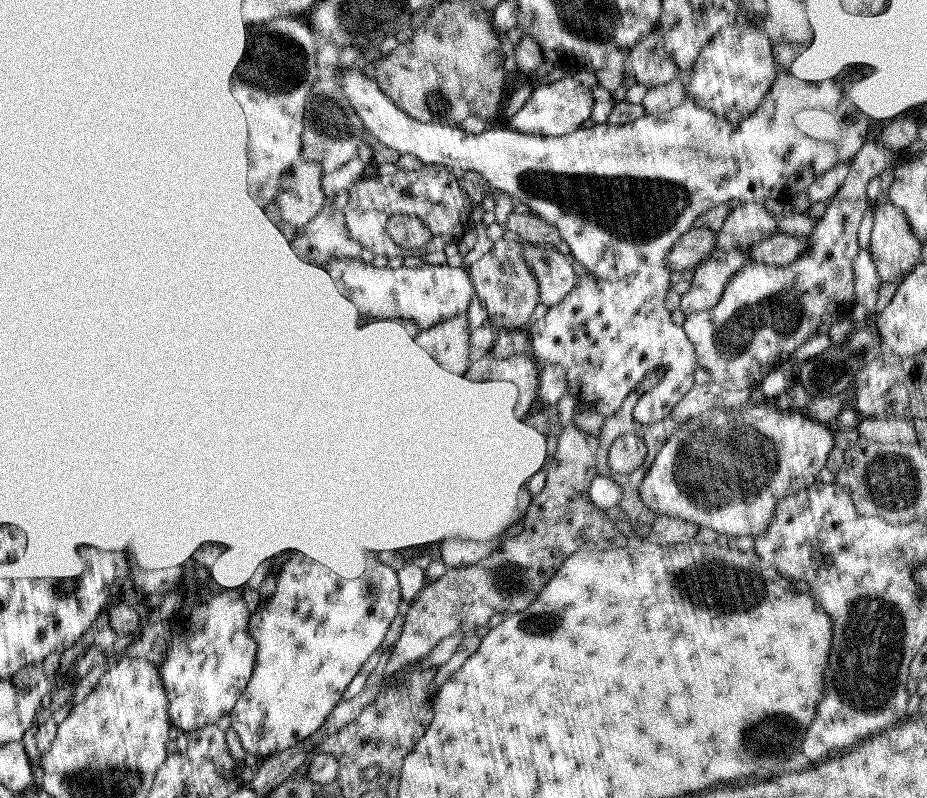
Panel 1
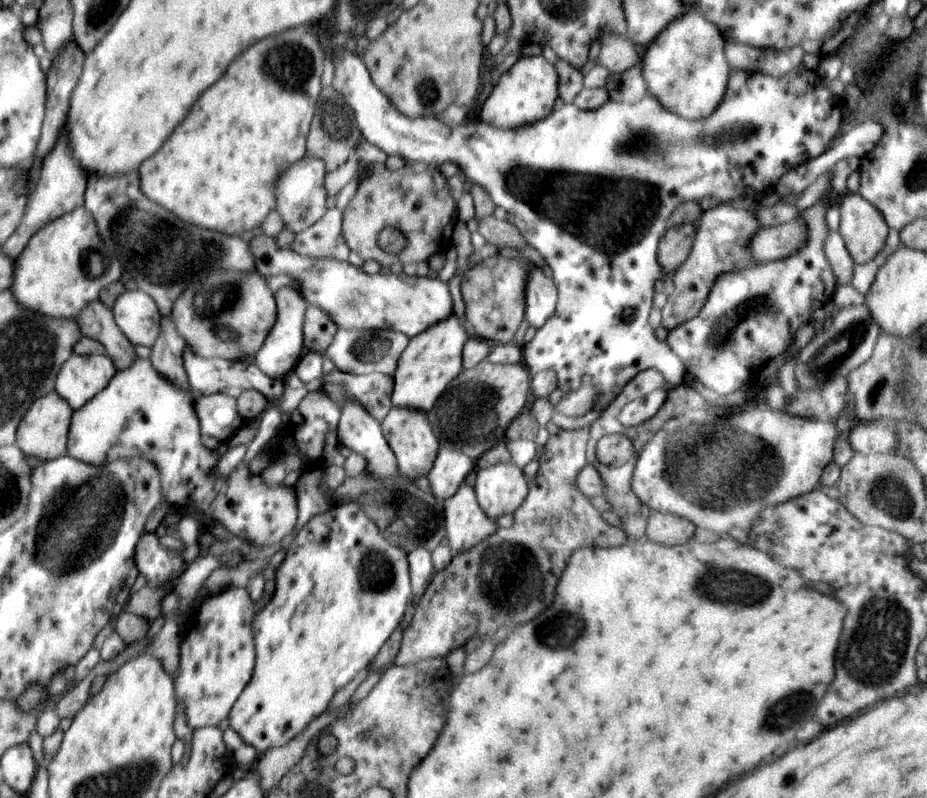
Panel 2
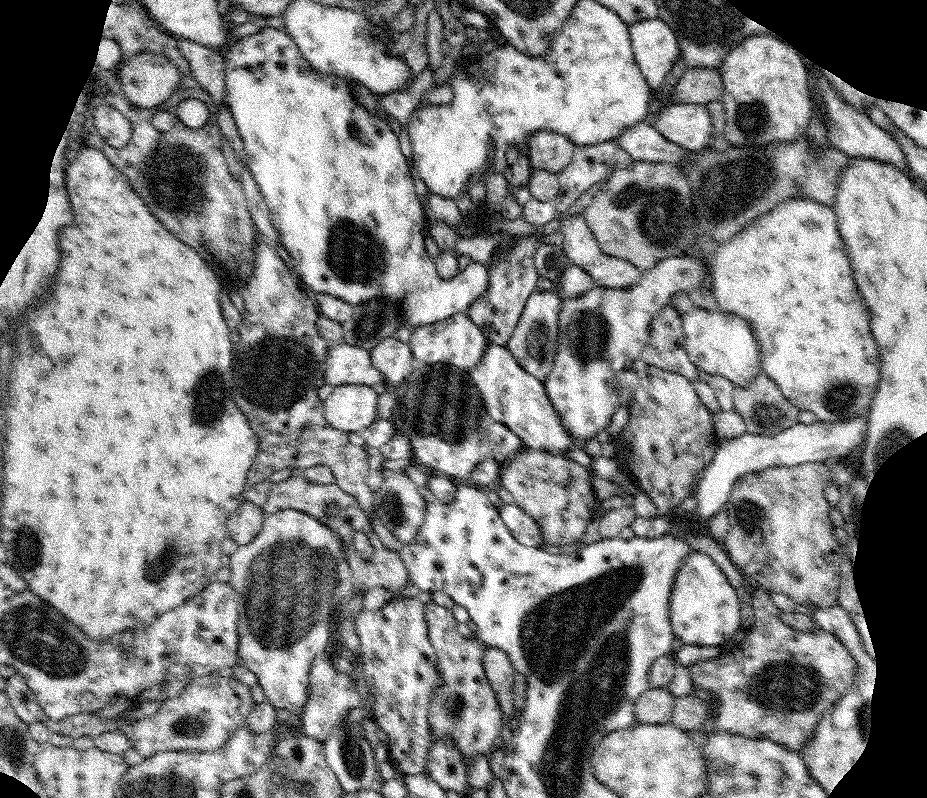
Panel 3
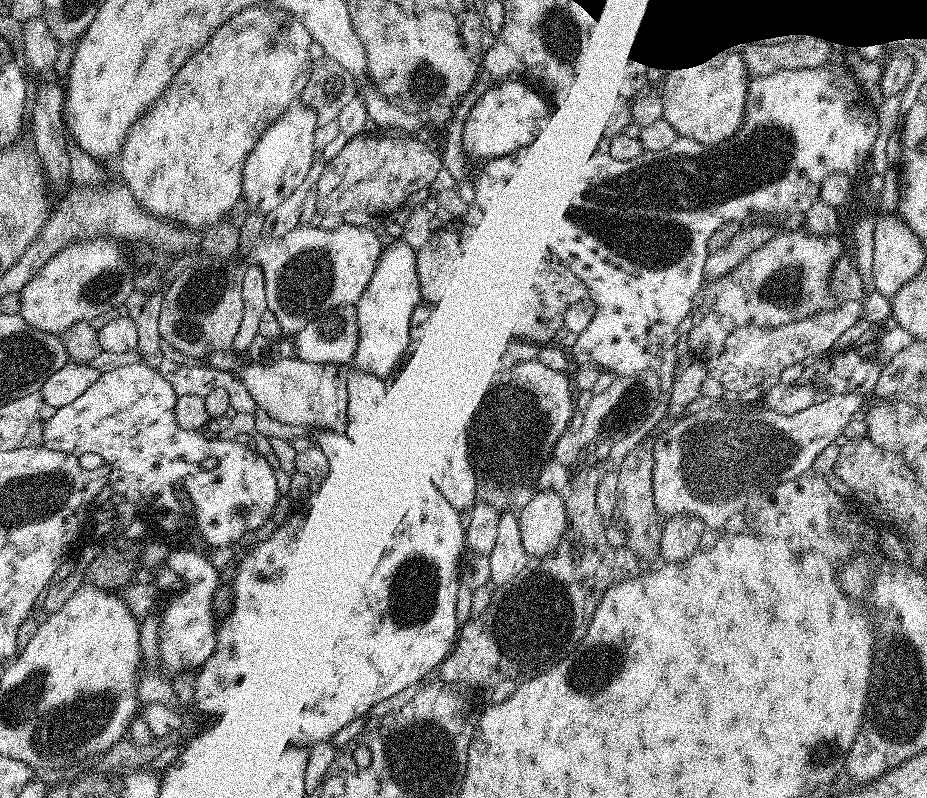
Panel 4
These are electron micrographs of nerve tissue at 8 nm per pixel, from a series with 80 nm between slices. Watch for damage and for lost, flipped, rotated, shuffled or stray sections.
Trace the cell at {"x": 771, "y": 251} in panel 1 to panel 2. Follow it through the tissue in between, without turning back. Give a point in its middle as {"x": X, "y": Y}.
{"x": 771, "y": 244}

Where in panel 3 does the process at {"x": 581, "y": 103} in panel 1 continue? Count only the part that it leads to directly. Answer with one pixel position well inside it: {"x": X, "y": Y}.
{"x": 704, "y": 608}

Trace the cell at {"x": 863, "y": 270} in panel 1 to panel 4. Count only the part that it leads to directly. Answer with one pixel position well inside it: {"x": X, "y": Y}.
{"x": 864, "y": 231}

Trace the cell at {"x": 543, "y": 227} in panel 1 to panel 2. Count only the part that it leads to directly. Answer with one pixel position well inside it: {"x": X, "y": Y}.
{"x": 501, "y": 233}

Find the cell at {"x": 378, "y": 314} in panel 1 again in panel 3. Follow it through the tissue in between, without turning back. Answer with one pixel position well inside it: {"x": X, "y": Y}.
{"x": 595, "y": 333}

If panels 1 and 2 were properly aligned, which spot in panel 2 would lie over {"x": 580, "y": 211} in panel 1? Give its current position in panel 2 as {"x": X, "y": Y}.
{"x": 557, "y": 215}

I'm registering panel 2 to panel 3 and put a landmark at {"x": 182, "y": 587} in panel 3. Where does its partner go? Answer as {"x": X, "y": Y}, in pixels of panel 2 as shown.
{"x": 760, "y": 562}

